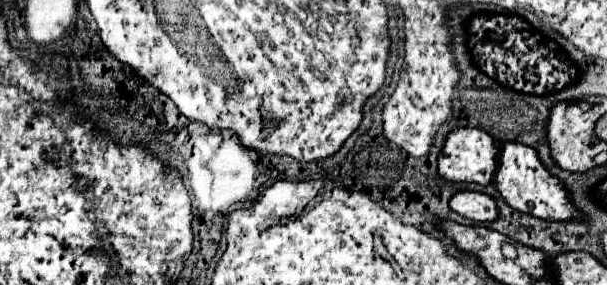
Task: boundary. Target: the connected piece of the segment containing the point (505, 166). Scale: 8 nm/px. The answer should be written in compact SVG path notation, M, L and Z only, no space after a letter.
M503 142L501 152L499 152L499 164L497 164L497 174L493 178L493 184L497 192L503 196L503 200L517 212L525 212L543 220L571 220L571 218L581 218L581 212L569 204L565 188L561 188L561 182L551 176L543 164L537 158L537 152L529 146L523 146L519 142Z

